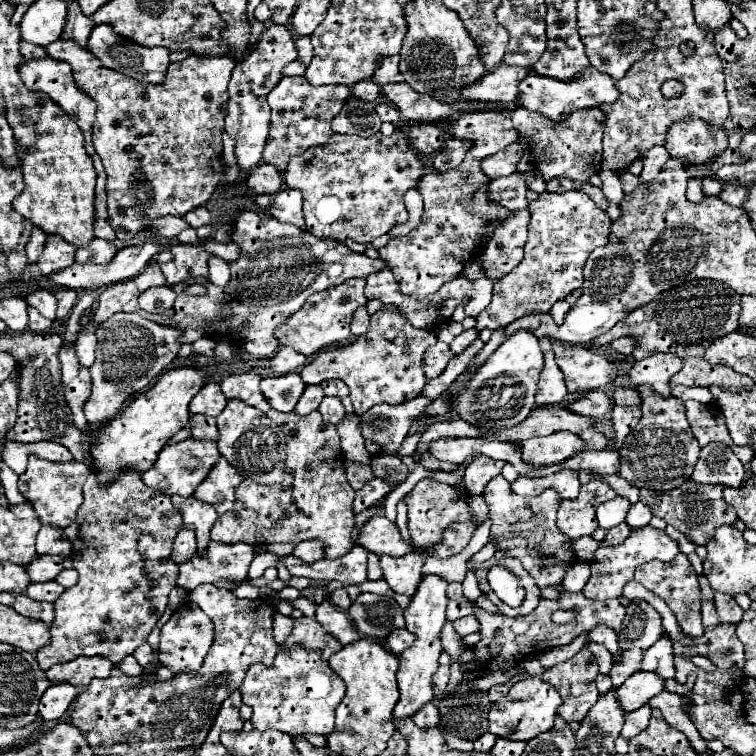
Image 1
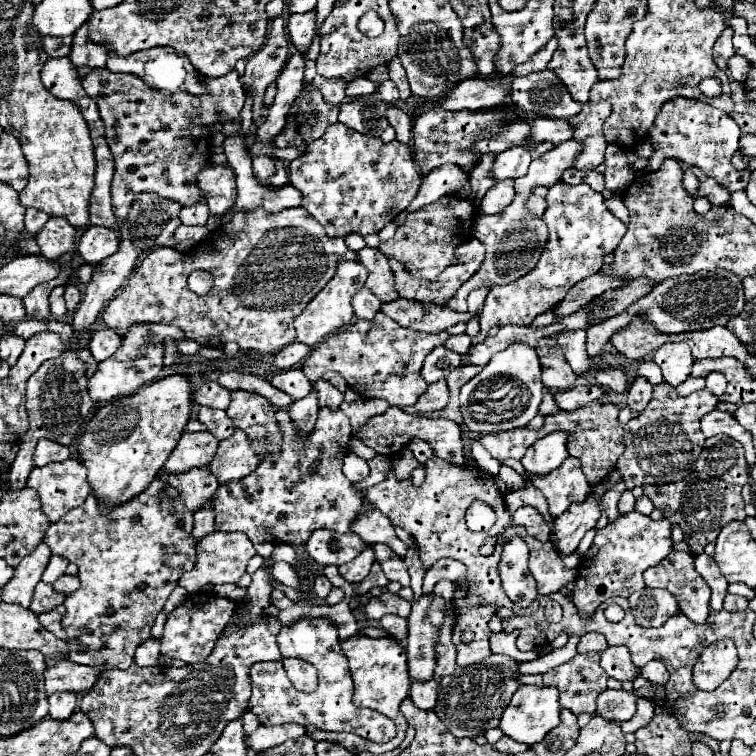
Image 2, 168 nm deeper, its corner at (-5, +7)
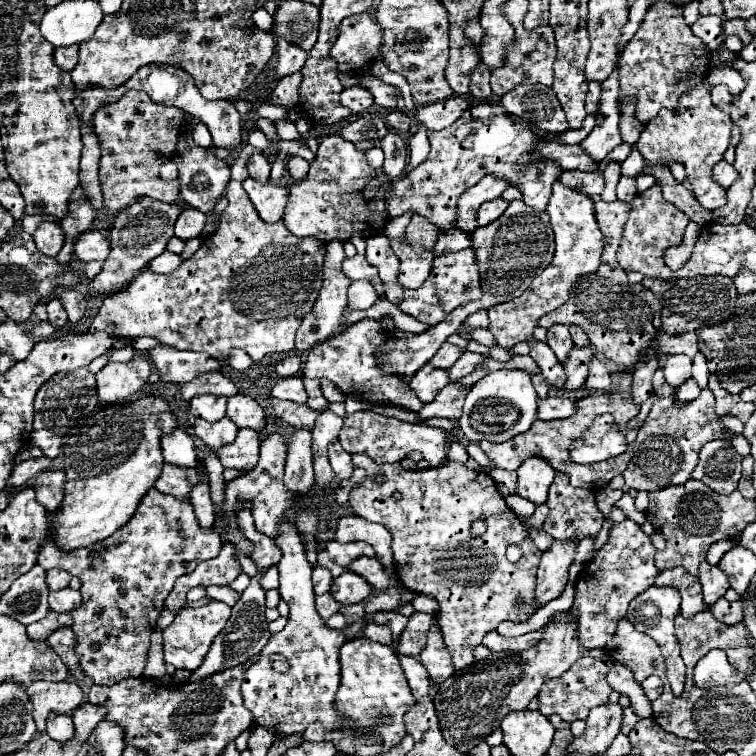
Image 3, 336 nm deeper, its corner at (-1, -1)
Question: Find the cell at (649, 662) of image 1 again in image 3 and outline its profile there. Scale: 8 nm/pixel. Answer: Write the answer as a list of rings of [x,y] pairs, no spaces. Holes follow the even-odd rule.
[[[650,675],[650,677],[646,677],[646,681],[642,681],[642,689],[644,689],[646,697],[650,701],[654,701],[662,693],[662,681],[656,675]]]

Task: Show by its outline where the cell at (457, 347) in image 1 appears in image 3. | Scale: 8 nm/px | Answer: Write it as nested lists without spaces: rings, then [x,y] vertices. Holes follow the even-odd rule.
[[[444,343],[444,345],[438,349],[438,353],[432,357],[430,365],[440,367],[440,369],[450,369],[450,365],[454,365],[462,353],[464,353],[464,351],[462,351],[460,347],[456,347],[456,345],[452,345],[452,343]]]

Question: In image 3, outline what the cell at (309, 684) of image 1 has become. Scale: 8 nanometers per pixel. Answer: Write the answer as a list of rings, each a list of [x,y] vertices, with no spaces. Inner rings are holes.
[[[282,523],[276,545],[282,551],[282,559],[278,563],[280,595],[290,605],[290,615],[286,627],[270,637],[270,641],[258,655],[258,661],[246,671],[246,677],[242,681],[242,697],[246,709],[250,709],[256,725],[262,725],[276,737],[304,733],[308,725],[322,723],[330,731],[342,729],[342,733],[358,735],[364,743],[380,741],[378,733],[374,733],[372,729],[360,729],[358,725],[350,723],[344,715],[338,713],[334,705],[334,697],[340,687],[338,649],[342,647],[346,637],[340,629],[326,627],[326,621],[316,611],[316,595],[312,591],[310,579],[312,565],[306,561],[306,549],[298,529],[294,529],[294,525],[290,523]],[[272,653],[280,653],[288,659],[290,669],[286,673],[278,673],[272,669]]]

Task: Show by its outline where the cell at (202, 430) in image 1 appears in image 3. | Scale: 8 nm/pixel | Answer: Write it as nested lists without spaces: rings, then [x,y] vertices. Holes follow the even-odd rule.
[[[196,419],[196,425],[194,425],[194,433],[200,441],[204,441],[210,449],[220,449],[228,443],[232,443],[236,439],[236,433],[238,433],[238,427],[228,419],[220,419],[216,423],[208,423],[204,419]]]

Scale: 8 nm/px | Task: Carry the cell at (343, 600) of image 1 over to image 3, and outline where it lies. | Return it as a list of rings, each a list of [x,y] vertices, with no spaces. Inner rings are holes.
[[[326,593],[326,595],[316,597],[316,609],[324,619],[328,619],[330,615],[340,611],[340,605],[338,605],[338,601],[334,601],[334,597],[330,597],[330,593]]]

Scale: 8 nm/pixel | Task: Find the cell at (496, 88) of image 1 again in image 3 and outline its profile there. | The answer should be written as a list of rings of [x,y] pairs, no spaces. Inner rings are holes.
[[[452,95],[446,101],[438,101],[434,105],[424,105],[416,109],[416,119],[426,125],[426,129],[446,129],[448,125],[452,125],[458,117],[462,117],[462,113],[470,107],[468,101],[464,101],[462,95]]]

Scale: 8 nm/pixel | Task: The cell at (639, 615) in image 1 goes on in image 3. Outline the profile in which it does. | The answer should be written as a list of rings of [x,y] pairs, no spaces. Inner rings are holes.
[[[650,587],[630,601],[630,607],[626,613],[626,617],[630,619],[630,623],[638,631],[642,631],[642,633],[650,635],[654,641],[658,641],[662,655],[666,659],[666,675],[668,675],[668,681],[670,681],[672,691],[676,695],[682,693],[684,679],[686,679],[686,673],[684,673],[686,667],[684,667],[682,657],[680,657],[680,645],[674,637],[674,617],[678,615],[678,611],[680,611],[680,593],[676,589],[672,589],[672,587]]]

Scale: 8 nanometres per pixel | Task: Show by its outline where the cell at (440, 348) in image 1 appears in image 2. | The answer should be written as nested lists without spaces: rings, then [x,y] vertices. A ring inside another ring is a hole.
[[[438,347],[434,351],[428,353],[424,365],[422,365],[422,377],[424,381],[430,385],[430,383],[436,383],[440,379],[444,379],[452,369],[460,367],[462,365],[462,357],[450,349],[444,349],[444,347]]]

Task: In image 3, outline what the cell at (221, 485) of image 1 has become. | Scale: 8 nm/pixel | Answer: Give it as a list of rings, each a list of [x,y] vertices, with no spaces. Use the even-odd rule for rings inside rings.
[[[240,429],[236,441],[218,449],[216,455],[224,469],[238,469],[250,471],[258,463],[260,449],[260,435],[254,429]]]

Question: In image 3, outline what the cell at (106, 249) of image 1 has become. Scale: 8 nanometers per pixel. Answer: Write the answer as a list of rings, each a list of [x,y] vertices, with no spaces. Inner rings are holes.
[[[88,229],[78,235],[78,241],[74,245],[74,255],[82,263],[106,261],[106,257],[110,255],[110,243],[98,229]]]

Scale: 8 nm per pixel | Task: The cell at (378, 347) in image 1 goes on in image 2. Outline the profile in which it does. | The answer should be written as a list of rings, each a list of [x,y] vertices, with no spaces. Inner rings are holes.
[[[376,313],[374,319],[356,319],[346,329],[330,335],[322,343],[318,343],[310,357],[306,357],[302,371],[314,383],[326,371],[340,373],[348,387],[358,391],[368,399],[386,399],[394,407],[408,407],[418,401],[418,397],[426,391],[426,381],[422,381],[420,369],[424,357],[444,345],[448,339],[446,331],[440,333],[420,333],[406,327],[400,327],[396,321],[386,317],[384,313]]]

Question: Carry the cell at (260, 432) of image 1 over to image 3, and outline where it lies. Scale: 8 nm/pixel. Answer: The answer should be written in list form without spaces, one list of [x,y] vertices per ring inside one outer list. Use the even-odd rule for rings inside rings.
[[[242,393],[228,397],[226,417],[234,421],[238,427],[250,427],[250,429],[256,429],[258,433],[262,433],[266,427],[266,415],[262,407],[252,397]]]

